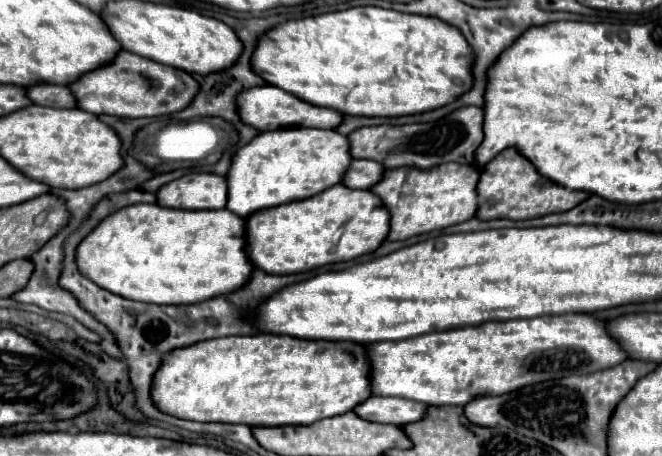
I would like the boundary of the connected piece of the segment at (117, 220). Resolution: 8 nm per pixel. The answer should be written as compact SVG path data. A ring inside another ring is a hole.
M133 204L127 208L117 210L115 214L107 216L77 248L77 262L81 272L93 280L95 284L99 284L101 288L129 298L129 300L139 300L139 302L149 302L149 304L199 304L199 300L209 300L211 296L223 296L223 292L235 292L235 288L239 288L239 284L247 284L247 276L251 276L251 268L253 262L249 260L247 252L247 236L245 236L245 220L239 220L239 216L235 216L231 210L173 210L173 208L163 208L159 204Z

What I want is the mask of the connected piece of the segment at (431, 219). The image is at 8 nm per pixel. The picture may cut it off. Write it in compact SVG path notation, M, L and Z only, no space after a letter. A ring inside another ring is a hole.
M439 164L435 168L419 170L419 168L395 168L385 170L385 176L379 184L375 184L371 190L383 200L383 204L391 212L391 232L389 240L407 240L411 236L427 234L431 230L441 230L453 224L461 224L465 220L475 218L475 208L479 208L479 196L475 192L475 184L479 182L479 170L475 166L463 166L463 164Z

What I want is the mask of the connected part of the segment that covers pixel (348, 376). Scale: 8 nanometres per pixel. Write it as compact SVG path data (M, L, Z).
M283 334L205 340L201 344L193 344L191 348L167 352L167 358L153 380L153 400L163 412L195 422L231 422L247 426L311 424L351 412L371 396L371 380L367 380L367 360L363 360L363 348L363 344L299 340Z

